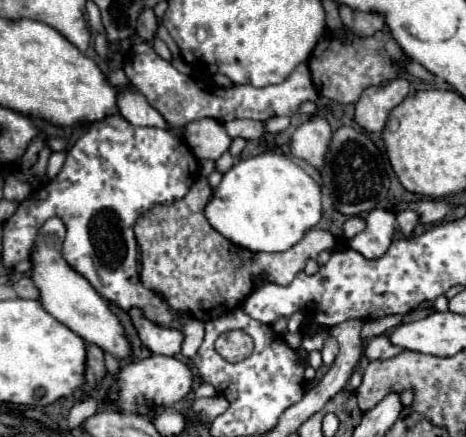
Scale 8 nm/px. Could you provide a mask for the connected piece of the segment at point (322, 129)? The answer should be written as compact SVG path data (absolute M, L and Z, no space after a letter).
M311 116L295 130L289 148L293 156L309 162L313 168L319 170L319 166L323 166L329 140L331 140L331 126L327 118Z

